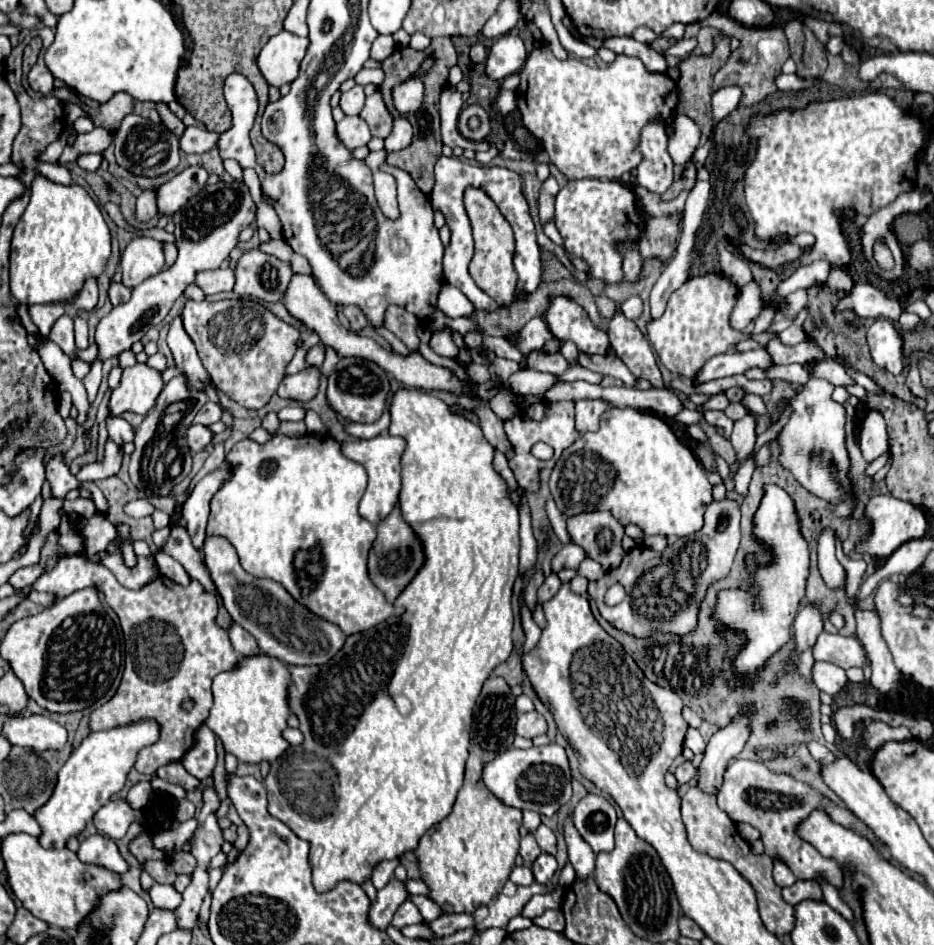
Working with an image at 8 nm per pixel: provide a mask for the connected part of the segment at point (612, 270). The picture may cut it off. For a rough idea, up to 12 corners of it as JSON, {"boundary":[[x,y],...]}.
{"boundary":[[568,181],[554,223],[592,279],[622,281],[616,243],[644,219],[620,181]]}

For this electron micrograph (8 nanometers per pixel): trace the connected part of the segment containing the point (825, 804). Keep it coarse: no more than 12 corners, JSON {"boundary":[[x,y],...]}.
{"boundary":[[738,759],[718,807],[762,833],[766,855],[798,879],[842,885],[840,863],[794,829],[808,811],[880,845],[860,819],[810,785]]}

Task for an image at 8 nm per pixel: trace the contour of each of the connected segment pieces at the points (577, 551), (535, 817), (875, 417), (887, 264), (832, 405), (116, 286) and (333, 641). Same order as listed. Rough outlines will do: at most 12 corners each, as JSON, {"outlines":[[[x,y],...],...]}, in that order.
{"outlines":[[[566,543],[552,559],[552,571],[578,569],[586,557],[576,543]],[[524,811],[522,825],[530,833],[538,829],[540,815]],[[878,411],[862,419],[858,441],[864,459],[890,451],[886,423]],[[882,243],[874,247],[874,257],[882,269],[892,269],[892,253]],[[810,375],[770,413],[780,465],[848,519],[846,409]],[[112,283],[108,295],[112,305],[126,303],[132,289],[122,283]],[[228,539],[202,551],[224,607],[286,665],[324,665],[342,629],[248,575]]]}

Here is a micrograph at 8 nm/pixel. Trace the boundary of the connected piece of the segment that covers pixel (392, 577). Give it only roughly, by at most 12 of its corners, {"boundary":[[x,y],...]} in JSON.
{"boundary":[[400,505],[378,523],[368,575],[388,603],[424,565]]}

